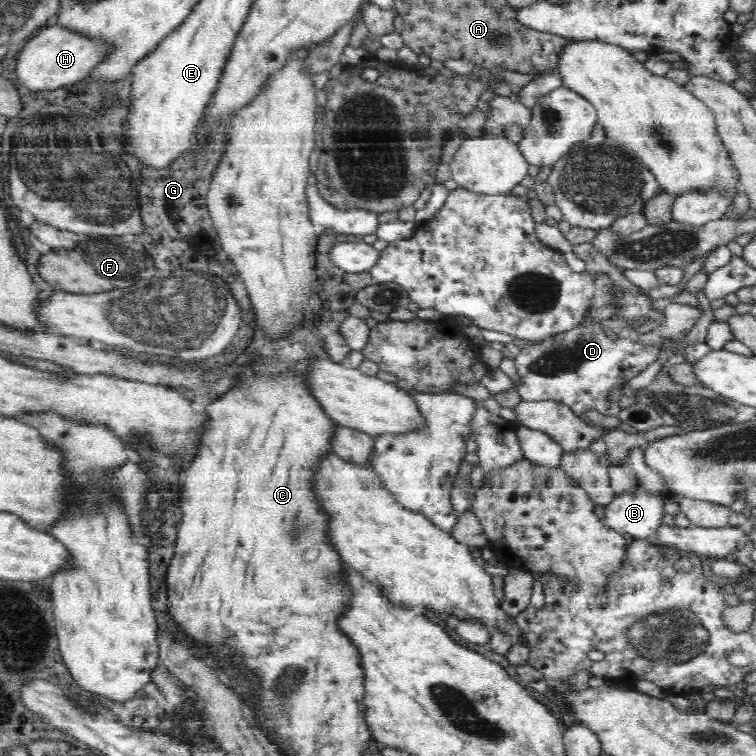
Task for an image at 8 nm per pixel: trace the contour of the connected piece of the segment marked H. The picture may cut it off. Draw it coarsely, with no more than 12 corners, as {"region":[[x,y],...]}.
{"region":[[58,22],[17,60],[29,90],[88,78],[116,43]]}

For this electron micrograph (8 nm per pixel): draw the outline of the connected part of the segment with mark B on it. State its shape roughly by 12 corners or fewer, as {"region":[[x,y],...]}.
{"region":[[638,486],[604,510],[603,524],[648,540],[664,525],[669,493]]}

